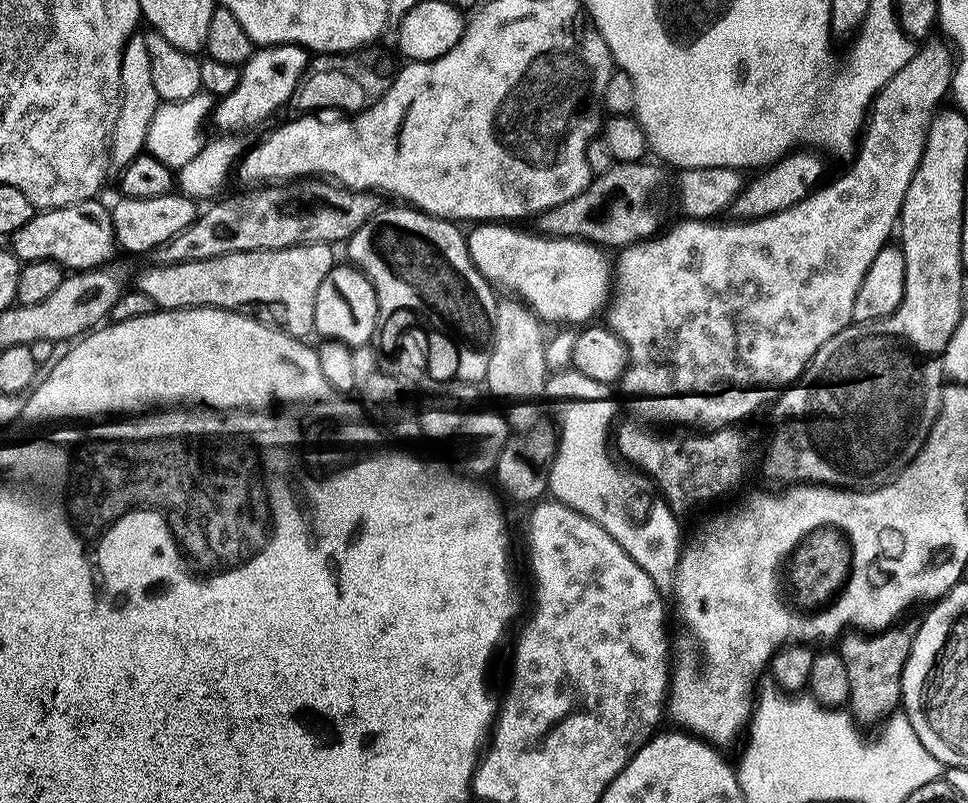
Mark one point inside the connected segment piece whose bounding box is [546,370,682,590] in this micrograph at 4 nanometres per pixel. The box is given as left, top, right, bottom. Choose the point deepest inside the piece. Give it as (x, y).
(631, 508)

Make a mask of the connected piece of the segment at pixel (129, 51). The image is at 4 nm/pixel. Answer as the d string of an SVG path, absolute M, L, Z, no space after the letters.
M134 35L122 54L120 118L116 143L113 145L114 164L117 169L129 168L147 149L152 123L161 108L160 95L158 90L154 90L154 73L150 66L150 49L146 46L146 35Z

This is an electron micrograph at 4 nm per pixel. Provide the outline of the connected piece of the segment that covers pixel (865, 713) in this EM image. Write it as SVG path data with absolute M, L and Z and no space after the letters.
M893 626L875 634L848 634L839 641L840 657L846 662L846 670L850 670L850 712L861 725L879 725L901 707L904 699L904 671L914 651L916 634L911 627L900 627Z

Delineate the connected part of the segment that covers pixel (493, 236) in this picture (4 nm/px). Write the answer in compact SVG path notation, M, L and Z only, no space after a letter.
M480 222L475 225L476 228L473 232L469 231L467 233L468 237L468 249L470 250L470 258L474 262L474 266L478 266L480 273L487 278L489 284L495 286L497 289L503 290L505 288L505 293L513 294L518 297L524 304L531 309L532 313L537 316L540 321L543 321L545 325L550 326L550 324L564 324L560 326L574 326L570 324L580 324L579 326L588 326L593 323L592 320L596 315L603 313L606 308L606 303L610 298L610 291L614 286L614 264L610 259L608 261L609 253L605 249L588 243L586 240L555 240L553 236L545 236L543 234L537 234L535 231L523 232L523 227L520 226L509 226L504 222Z

